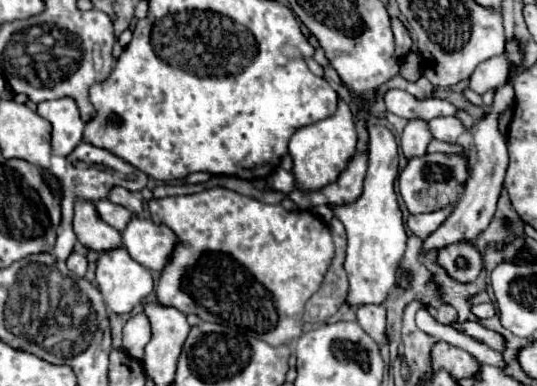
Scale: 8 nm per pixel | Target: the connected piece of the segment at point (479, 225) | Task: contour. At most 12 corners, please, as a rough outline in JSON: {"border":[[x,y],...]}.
{"border":[[513,79],[477,123],[465,195],[423,241],[425,251],[475,241],[497,209],[507,143],[499,115],[513,107]]}

